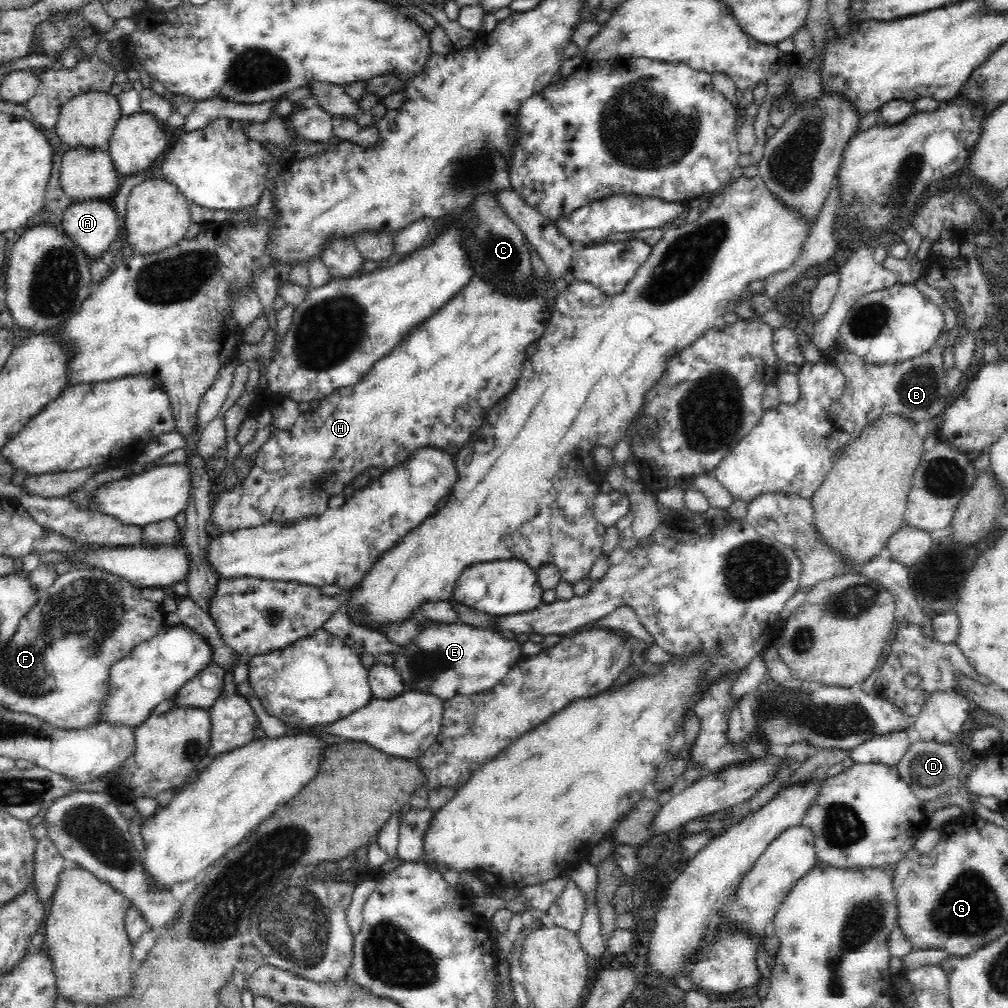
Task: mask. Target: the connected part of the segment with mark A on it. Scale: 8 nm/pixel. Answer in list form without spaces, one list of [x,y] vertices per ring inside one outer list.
[[[94,198],[72,202],[59,227],[85,254],[100,256],[117,238],[118,218],[110,204]]]

